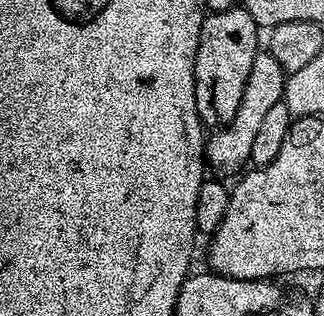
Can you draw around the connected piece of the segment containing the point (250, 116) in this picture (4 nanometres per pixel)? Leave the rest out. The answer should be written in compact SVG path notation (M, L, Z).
M267 50L257 51L254 66L246 78L244 89L240 92L240 100L236 103L236 111L233 112L231 120L227 121L223 128L215 129L204 145L204 159L207 167L216 171L213 173L239 173L245 167L243 164L247 165L251 161L254 137L262 127L262 117L270 111L270 106L281 103L284 99L285 79L286 73L280 59Z

